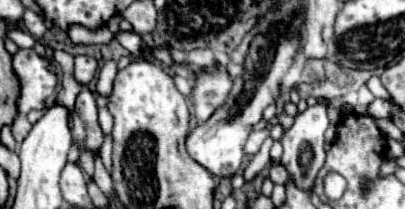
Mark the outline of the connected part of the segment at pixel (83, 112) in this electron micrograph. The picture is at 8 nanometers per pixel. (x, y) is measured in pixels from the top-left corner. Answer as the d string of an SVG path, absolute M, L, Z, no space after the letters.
M83 87L73 109L73 147L69 151L69 161L75 163L79 159L79 145L87 145L91 151L97 151L101 143L103 133L97 121L95 93Z

